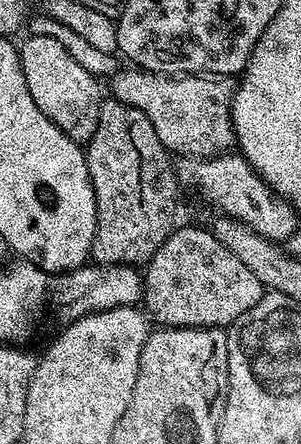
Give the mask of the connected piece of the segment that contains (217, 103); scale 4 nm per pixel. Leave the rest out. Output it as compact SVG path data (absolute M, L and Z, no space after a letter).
M119 68L109 78L110 97L141 108L153 124L153 132L168 152L191 154L192 159L206 160L222 155L236 145L235 132L231 128L231 96L233 82L222 74L188 74L172 76L154 74L152 70Z

